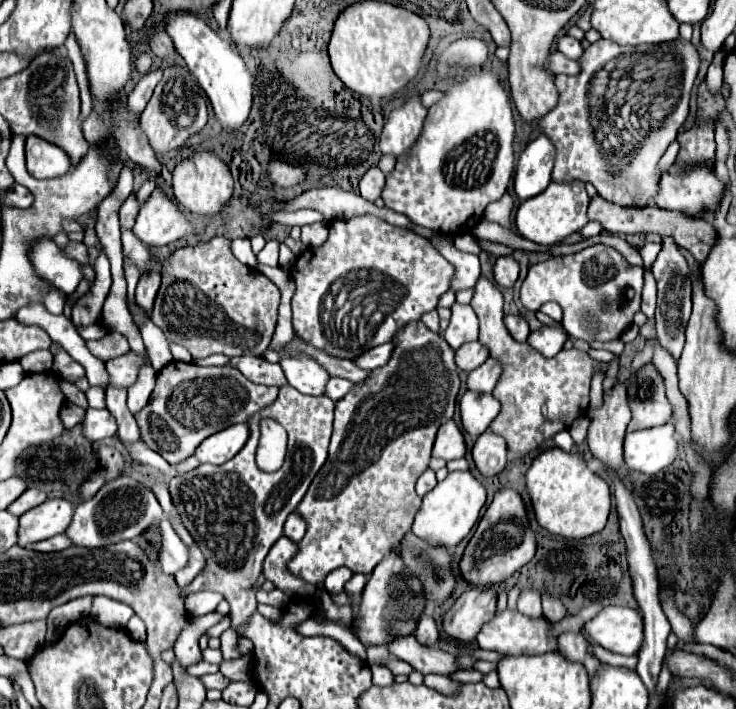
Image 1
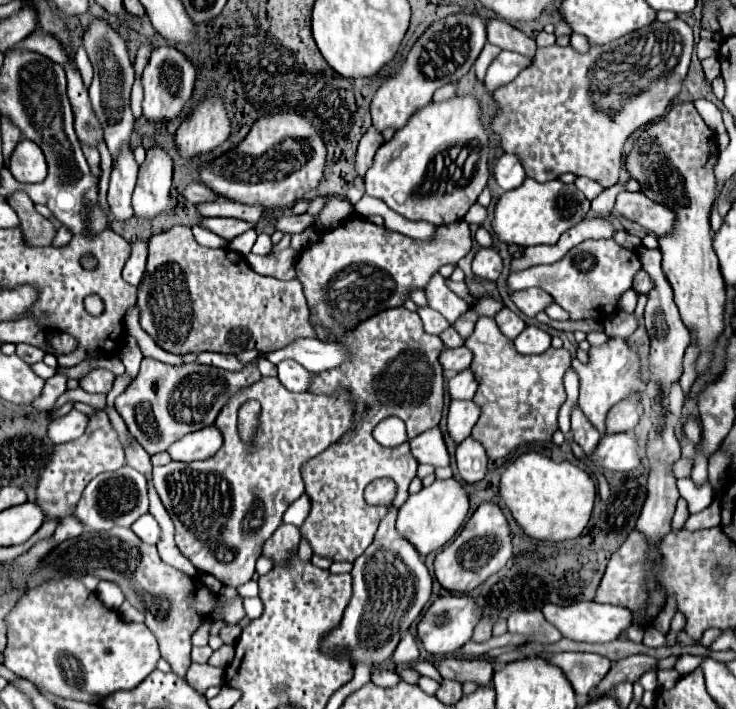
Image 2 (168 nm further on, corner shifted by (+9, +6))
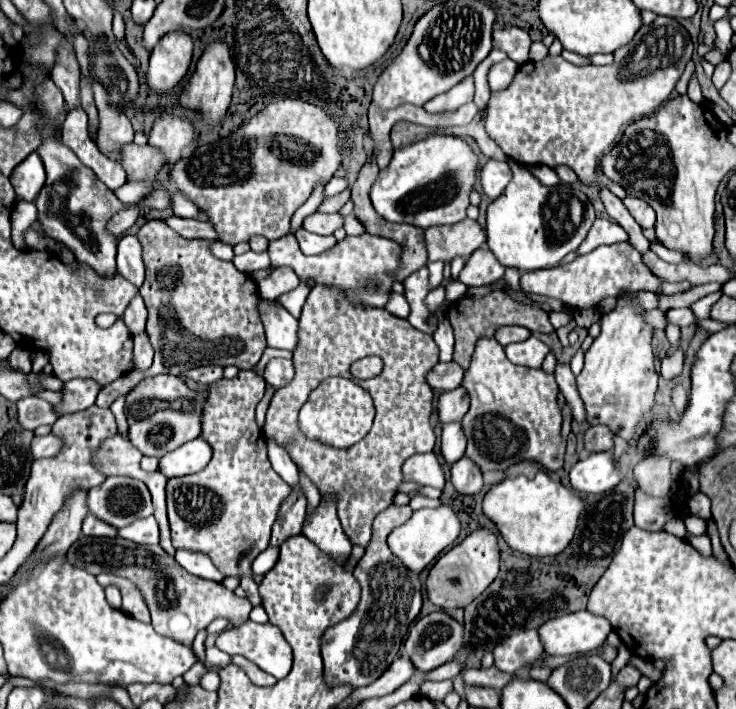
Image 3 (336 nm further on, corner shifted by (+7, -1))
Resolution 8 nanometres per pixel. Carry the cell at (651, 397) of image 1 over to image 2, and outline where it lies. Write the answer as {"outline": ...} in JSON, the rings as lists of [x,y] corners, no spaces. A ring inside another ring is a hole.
{"outline":[[[630,394],[622,402],[618,402],[610,412],[606,420],[608,434],[612,432],[628,432],[634,430],[636,424],[640,422],[640,400],[636,394]]]}

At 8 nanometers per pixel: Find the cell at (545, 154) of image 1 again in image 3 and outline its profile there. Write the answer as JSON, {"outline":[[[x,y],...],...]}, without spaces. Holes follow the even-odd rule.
{"outline":[[[490,159],[482,169],[480,169],[480,185],[482,191],[490,197],[496,199],[502,195],[502,191],[506,189],[506,185],[512,179],[512,171],[510,165],[506,161],[494,161]]]}

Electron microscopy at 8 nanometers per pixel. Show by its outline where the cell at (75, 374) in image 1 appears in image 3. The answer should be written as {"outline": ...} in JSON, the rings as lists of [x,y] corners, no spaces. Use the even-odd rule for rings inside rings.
{"outline":[[[26,397],[18,401],[18,423],[24,429],[34,431],[40,425],[52,425],[58,419],[52,405],[38,397]]]}

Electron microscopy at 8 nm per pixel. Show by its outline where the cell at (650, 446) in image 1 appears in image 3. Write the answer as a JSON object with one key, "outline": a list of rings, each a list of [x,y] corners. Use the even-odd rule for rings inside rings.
{"outline":[[[592,453],[570,469],[570,485],[578,493],[602,493],[620,483],[612,453]]]}

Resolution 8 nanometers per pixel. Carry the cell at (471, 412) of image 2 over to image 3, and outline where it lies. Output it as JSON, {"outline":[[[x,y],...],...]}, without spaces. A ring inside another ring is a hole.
{"outline":[[[448,423],[442,427],[442,457],[448,465],[456,463],[458,459],[464,457],[464,449],[466,449],[466,439],[462,433],[460,423]]]}

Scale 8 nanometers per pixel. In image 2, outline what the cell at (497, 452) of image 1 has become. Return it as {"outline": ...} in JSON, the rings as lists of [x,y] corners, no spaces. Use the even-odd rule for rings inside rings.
{"outline":[[[470,436],[458,444],[456,462],[458,462],[458,472],[466,482],[478,482],[486,474],[488,454],[484,446]]]}

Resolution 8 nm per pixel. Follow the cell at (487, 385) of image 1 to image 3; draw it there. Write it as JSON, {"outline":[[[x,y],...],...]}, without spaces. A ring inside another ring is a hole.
{"outline":[[[462,387],[446,391],[446,393],[440,395],[436,409],[438,409],[440,423],[462,421],[462,417],[468,411],[468,393]]]}

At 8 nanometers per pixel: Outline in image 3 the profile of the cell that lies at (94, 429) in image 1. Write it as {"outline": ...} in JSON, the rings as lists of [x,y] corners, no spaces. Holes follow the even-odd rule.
{"outline":[[[48,433],[44,437],[34,437],[32,445],[30,445],[30,453],[34,459],[40,457],[52,457],[56,455],[56,451],[60,451],[60,439],[56,439],[56,435]]]}

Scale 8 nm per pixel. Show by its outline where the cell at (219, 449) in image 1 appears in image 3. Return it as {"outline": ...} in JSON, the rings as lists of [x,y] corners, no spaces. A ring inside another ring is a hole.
{"outline":[[[198,437],[194,441],[188,441],[186,445],[180,445],[176,451],[164,455],[158,463],[158,471],[164,473],[168,479],[184,477],[204,469],[210,457],[212,457],[212,447]]]}

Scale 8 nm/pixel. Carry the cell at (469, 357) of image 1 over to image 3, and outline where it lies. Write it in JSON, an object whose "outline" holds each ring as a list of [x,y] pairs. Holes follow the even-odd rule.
{"outline":[[[450,361],[450,363],[436,363],[428,375],[426,375],[426,381],[428,385],[438,391],[438,393],[444,393],[444,391],[452,391],[456,387],[460,387],[464,379],[464,371],[458,363]]]}

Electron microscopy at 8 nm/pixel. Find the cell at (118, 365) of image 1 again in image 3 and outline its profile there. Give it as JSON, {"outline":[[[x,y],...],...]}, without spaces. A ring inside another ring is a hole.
{"outline":[[[72,379],[62,387],[62,403],[52,405],[56,415],[84,411],[88,405],[94,405],[100,387],[92,379]]]}

